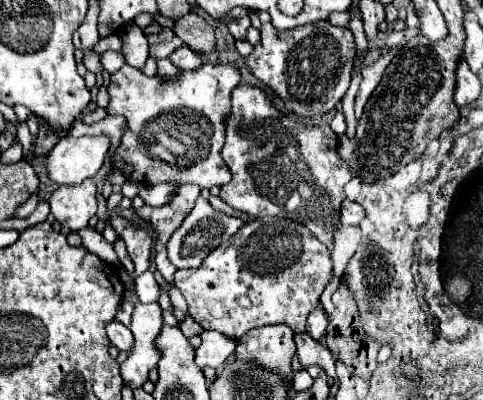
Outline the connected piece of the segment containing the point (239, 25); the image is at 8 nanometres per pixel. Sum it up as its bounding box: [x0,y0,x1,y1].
[228,17,250,39]

